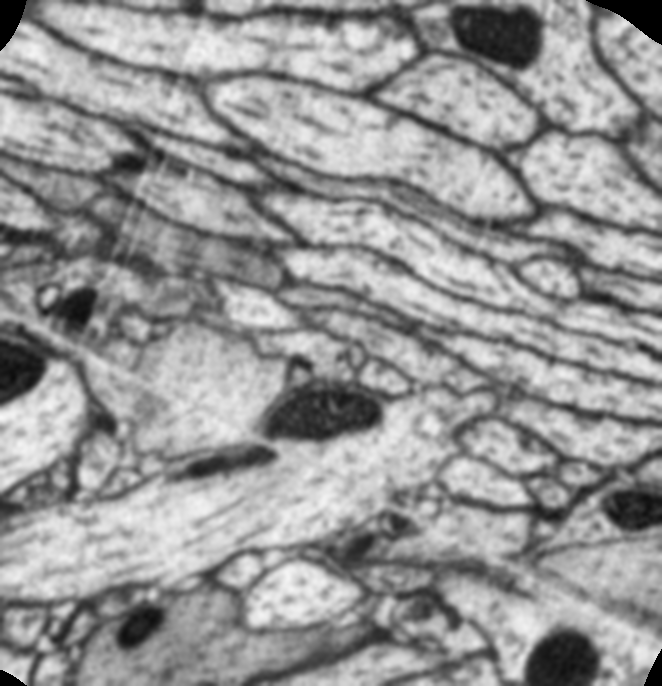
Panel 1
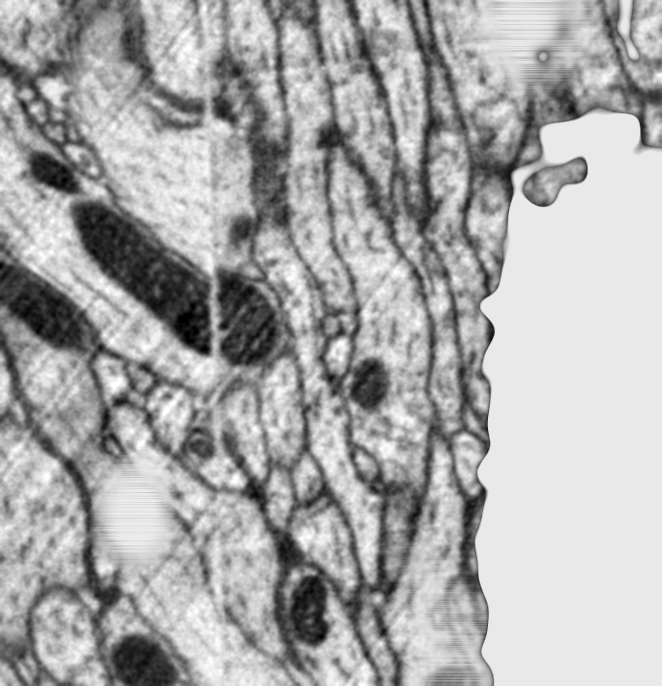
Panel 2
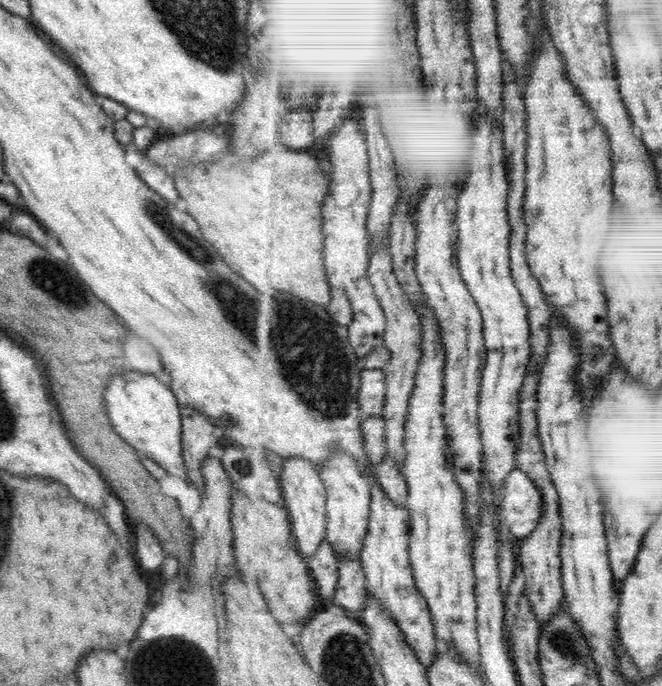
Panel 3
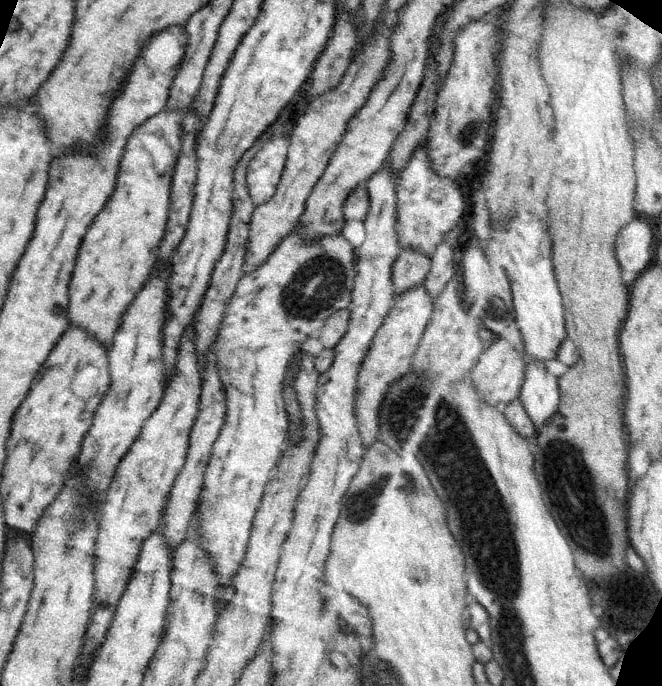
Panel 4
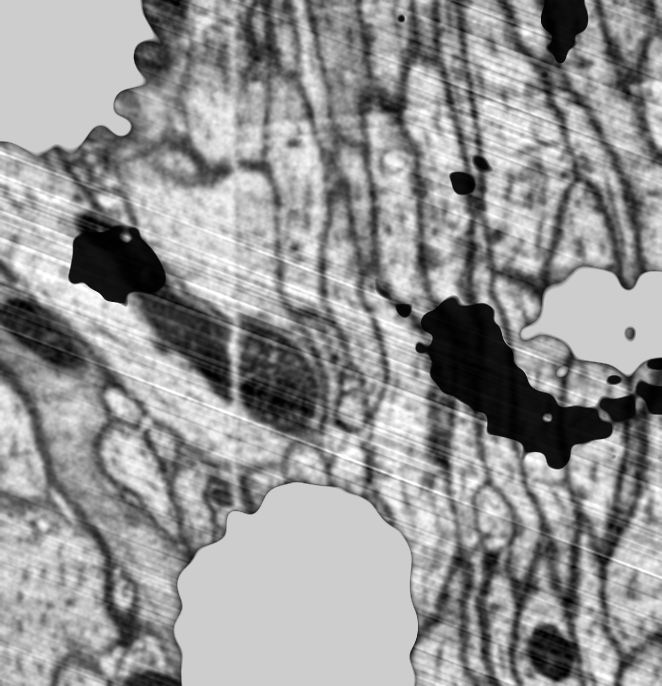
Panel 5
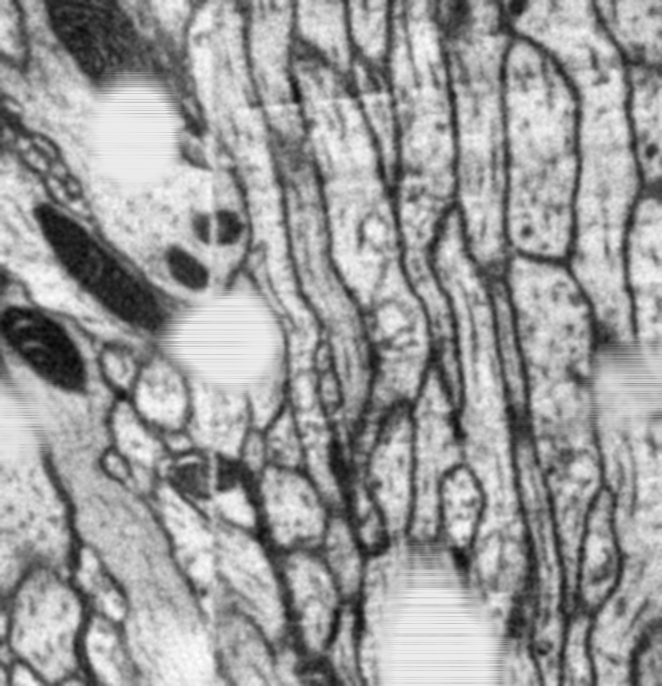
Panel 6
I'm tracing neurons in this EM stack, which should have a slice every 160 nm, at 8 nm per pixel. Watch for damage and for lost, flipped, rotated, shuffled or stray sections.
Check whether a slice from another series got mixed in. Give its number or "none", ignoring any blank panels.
none

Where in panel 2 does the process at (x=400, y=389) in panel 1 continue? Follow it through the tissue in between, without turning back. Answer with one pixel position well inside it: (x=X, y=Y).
(x=339, y=353)

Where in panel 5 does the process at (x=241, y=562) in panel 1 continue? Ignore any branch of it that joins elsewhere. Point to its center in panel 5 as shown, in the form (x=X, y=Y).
(x=121, y=407)

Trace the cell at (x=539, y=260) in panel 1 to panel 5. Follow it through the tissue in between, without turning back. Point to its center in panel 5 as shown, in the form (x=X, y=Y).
(x=496, y=521)

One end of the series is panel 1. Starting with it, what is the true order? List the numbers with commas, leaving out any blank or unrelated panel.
1, 3, 5, 2, 4, 6

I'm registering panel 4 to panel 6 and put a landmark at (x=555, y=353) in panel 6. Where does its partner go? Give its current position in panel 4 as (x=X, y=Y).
(x=116, y=268)

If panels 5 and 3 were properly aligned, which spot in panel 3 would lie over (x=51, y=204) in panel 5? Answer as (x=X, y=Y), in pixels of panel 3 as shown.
(x=87, y=166)

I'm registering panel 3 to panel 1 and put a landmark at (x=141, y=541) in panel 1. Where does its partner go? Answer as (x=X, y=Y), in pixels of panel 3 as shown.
(x=124, y=240)

